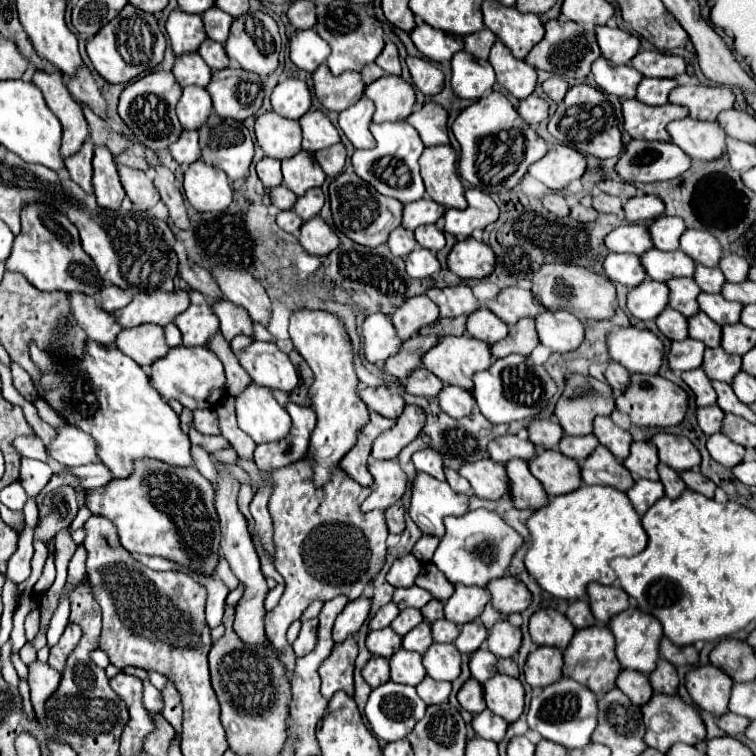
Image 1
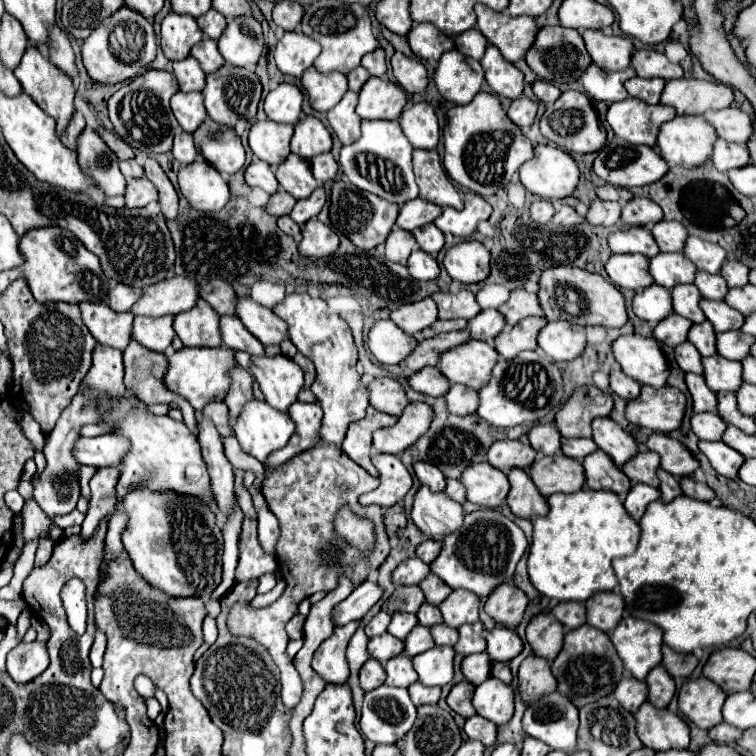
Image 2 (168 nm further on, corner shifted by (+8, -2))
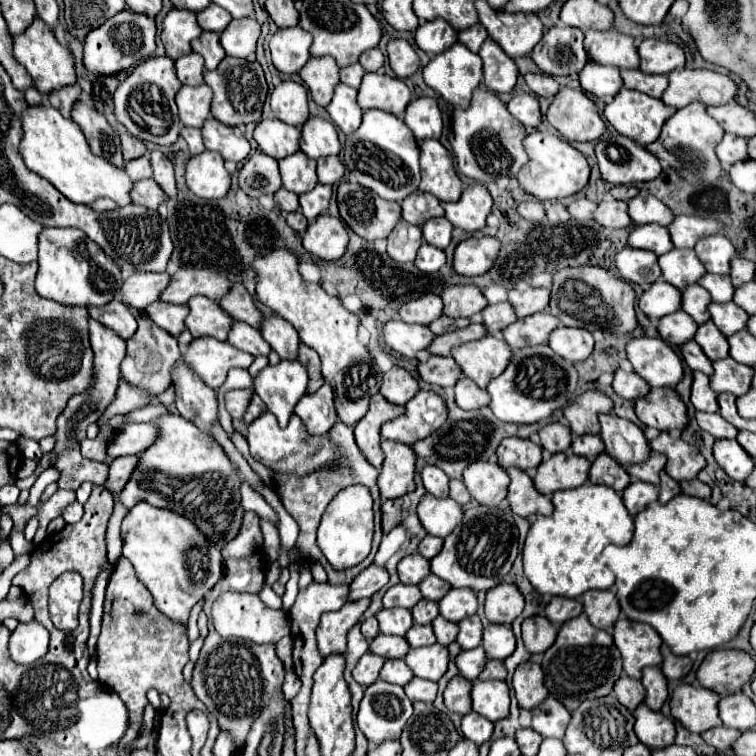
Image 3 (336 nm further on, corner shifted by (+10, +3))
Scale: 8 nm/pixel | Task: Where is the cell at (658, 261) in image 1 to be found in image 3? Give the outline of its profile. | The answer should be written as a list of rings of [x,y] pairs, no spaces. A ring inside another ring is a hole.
[[[674,249],[670,253],[660,255],[660,267],[662,277],[680,291],[684,291],[692,283],[698,283],[706,273],[706,267],[696,257],[696,253],[684,249]]]

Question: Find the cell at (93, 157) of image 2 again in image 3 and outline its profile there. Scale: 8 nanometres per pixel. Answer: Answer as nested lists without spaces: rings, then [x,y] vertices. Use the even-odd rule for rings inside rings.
[[[78,99],[72,109],[72,119],[82,127],[94,155],[108,157],[110,163],[116,163],[118,167],[122,167],[120,137],[108,125],[106,117],[100,111],[96,111],[94,107],[90,107],[88,103]]]

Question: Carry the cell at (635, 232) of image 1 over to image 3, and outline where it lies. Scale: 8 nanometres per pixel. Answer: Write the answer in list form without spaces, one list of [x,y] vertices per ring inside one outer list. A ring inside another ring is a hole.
[[[640,225],[640,227],[634,227],[630,237],[628,237],[628,245],[636,247],[636,249],[654,251],[656,255],[664,255],[664,253],[674,249],[670,233],[662,225]]]

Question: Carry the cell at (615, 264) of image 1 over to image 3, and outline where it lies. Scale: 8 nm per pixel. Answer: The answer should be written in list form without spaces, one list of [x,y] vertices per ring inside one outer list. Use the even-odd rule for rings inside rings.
[[[626,247],[616,255],[616,265],[620,269],[622,279],[630,283],[638,283],[640,287],[648,289],[654,281],[662,277],[660,265],[658,265],[658,255],[652,251],[644,249],[632,249]]]

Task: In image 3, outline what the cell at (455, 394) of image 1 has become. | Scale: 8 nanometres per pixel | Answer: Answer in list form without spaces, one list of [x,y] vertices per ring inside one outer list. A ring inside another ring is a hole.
[[[460,377],[456,383],[456,403],[460,409],[480,409],[490,403],[486,389],[480,389],[472,379]]]

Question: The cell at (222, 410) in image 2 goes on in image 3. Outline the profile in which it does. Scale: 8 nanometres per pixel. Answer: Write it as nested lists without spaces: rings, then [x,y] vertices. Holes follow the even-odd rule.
[[[236,389],[236,391],[230,391],[226,395],[226,409],[228,413],[234,417],[234,419],[242,419],[242,415],[246,413],[250,401],[252,401],[252,395],[254,395],[254,389]]]

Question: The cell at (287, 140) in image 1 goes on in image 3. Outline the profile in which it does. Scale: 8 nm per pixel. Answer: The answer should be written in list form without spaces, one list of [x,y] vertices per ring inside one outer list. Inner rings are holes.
[[[278,119],[260,121],[254,129],[254,139],[260,145],[262,153],[278,161],[300,149],[300,129]]]

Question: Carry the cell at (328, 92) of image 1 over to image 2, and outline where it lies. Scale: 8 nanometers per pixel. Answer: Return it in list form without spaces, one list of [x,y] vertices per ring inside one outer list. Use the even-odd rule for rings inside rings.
[[[310,66],[302,74],[302,84],[308,92],[312,108],[320,112],[328,112],[330,108],[334,108],[348,90],[348,80],[344,74],[320,74],[314,66]]]

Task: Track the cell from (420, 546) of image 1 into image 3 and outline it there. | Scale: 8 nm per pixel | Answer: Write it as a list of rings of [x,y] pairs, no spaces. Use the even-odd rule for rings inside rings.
[[[426,535],[422,539],[422,543],[418,545],[418,553],[422,557],[426,557],[426,559],[436,557],[440,553],[440,549],[442,549],[442,539],[440,537],[432,537],[432,535]]]

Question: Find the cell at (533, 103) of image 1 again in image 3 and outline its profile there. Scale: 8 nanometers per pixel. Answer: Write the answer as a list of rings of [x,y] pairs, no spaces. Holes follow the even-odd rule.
[[[514,95],[512,101],[508,103],[508,111],[524,125],[524,127],[532,127],[536,129],[542,121],[540,115],[540,105],[538,105],[538,97],[536,95]]]

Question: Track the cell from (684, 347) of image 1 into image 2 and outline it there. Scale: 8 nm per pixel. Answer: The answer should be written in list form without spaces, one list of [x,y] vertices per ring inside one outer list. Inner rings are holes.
[[[682,342],[674,348],[674,360],[684,372],[694,372],[702,374],[702,364],[700,364],[700,352],[694,348],[690,342]]]

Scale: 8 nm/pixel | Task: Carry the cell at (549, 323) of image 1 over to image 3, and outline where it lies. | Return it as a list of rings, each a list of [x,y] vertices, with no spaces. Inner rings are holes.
[[[560,325],[556,331],[552,331],[548,345],[560,357],[578,363],[578,361],[586,361],[592,355],[594,337],[586,329],[570,329]]]

